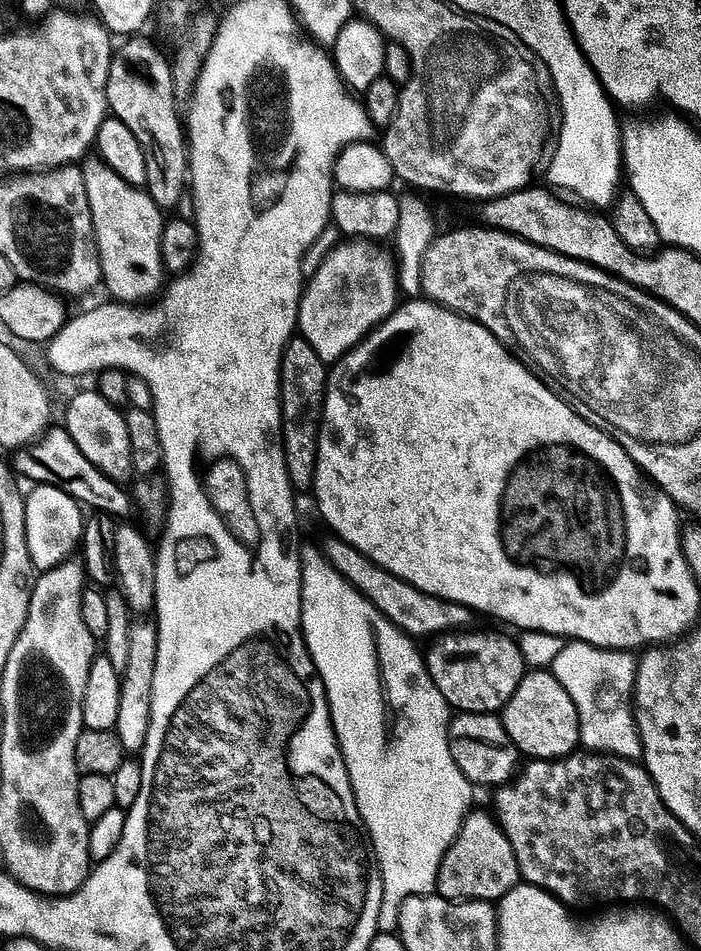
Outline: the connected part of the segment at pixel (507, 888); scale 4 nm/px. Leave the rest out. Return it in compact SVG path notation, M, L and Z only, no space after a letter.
M469 811L458 838L444 856L436 892L447 900L499 902L522 883L518 858L514 858L514 846L510 846L510 838L506 838L495 815L476 811Z

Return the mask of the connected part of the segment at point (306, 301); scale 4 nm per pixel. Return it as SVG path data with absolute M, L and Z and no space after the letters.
M365 240L341 243L328 255L301 293L297 329L326 365L334 365L393 315L400 304L393 255Z

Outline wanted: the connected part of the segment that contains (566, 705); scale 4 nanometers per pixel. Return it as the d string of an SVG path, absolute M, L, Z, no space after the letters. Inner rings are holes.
M548 670L525 671L514 696L502 713L506 734L525 757L561 760L581 747L580 719L574 702Z

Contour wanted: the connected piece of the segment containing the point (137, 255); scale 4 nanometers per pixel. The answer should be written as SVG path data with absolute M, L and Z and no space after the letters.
M85 159L82 167L104 288L117 303L145 303L163 289L166 280L164 260L161 258L165 213L147 191L126 183L103 160Z

